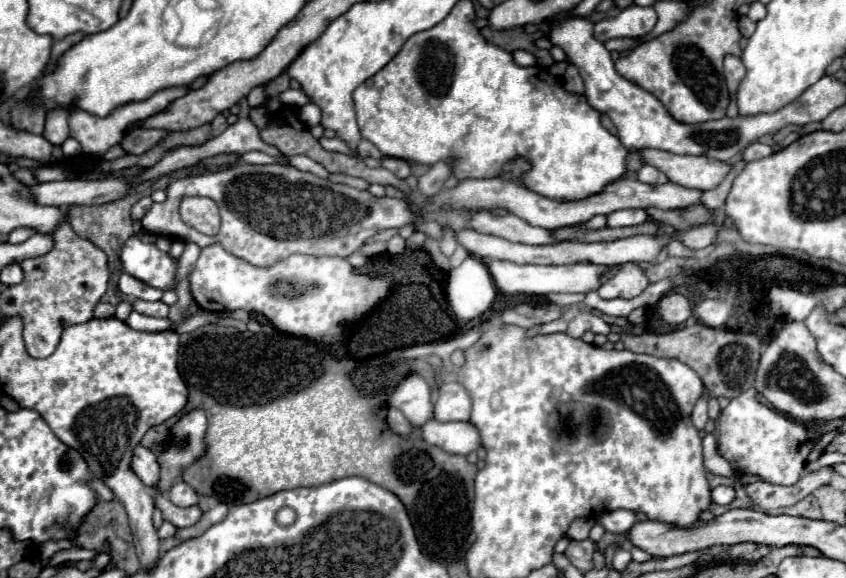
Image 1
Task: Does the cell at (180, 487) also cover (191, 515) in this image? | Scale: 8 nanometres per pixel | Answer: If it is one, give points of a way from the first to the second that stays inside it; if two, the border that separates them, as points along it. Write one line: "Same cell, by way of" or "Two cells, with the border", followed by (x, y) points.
Two cells, with the border (166, 495), (167, 498), (178, 507), (184, 508), (200, 504)

